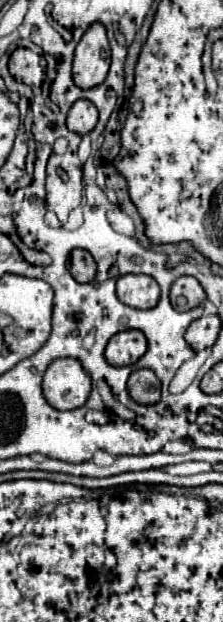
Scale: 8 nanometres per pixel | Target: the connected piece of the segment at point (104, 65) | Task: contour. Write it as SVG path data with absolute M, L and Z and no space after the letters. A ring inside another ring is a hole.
M93 23L75 49L73 81L81 89L97 87L105 81L111 63L111 49L101 23Z

